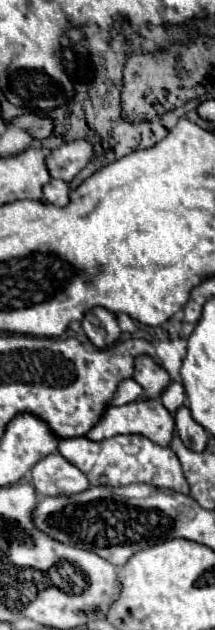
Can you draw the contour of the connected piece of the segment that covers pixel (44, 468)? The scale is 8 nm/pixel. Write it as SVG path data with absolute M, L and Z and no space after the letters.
M60 453L40 459L32 467L32 485L38 495L46 497L70 497L82 493L90 487L86 475L72 463L68 463Z

